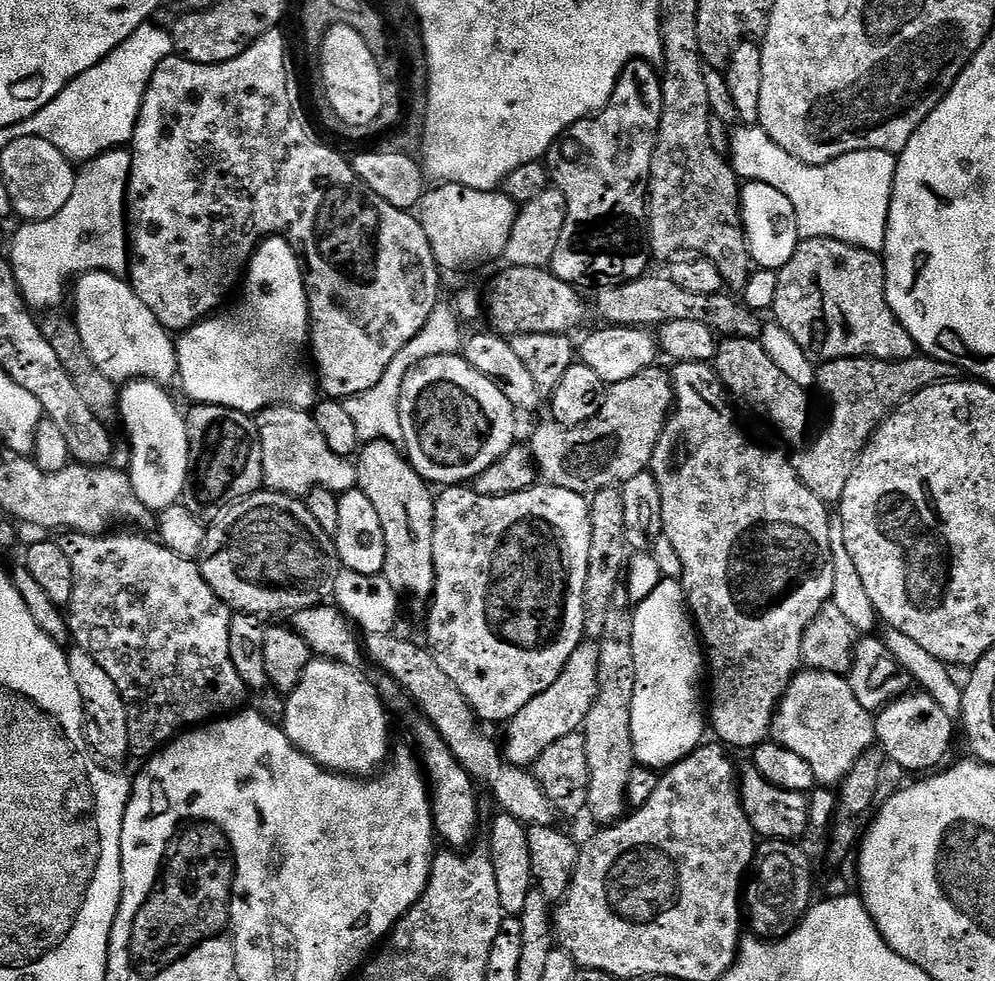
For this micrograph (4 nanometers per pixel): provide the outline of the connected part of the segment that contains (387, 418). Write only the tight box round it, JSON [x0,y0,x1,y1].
[343,300,464,444]

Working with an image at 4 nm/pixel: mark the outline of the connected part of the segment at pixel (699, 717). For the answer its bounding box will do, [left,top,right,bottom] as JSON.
[630,579,706,770]

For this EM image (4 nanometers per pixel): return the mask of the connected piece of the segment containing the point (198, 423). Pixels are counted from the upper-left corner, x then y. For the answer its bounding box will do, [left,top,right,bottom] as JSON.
[182,403,264,522]

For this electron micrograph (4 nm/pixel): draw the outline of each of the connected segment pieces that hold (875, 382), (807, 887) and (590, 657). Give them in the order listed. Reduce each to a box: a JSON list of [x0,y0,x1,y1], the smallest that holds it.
[[795,354,958,506],[746,840,813,942],[502,640,600,766]]

